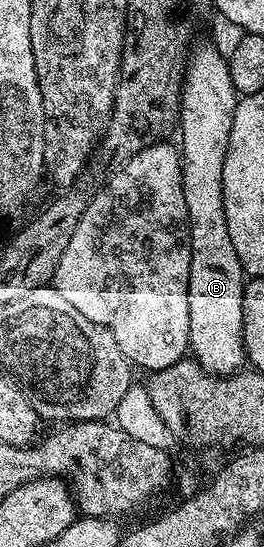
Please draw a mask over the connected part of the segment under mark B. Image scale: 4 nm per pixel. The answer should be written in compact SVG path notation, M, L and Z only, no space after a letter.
M205 40L189 51L186 73L182 80L182 107L178 113L177 129L182 130L180 157L182 159L182 187L188 223L190 267L188 268L188 332L194 361L202 365L207 374L229 376L243 369L247 361L242 346L242 292L244 271L236 248L232 248L232 236L228 236L228 220L224 216L224 160L228 152L228 140L232 136L232 120L238 107L239 92L232 84L230 63L215 48L213 41Z

